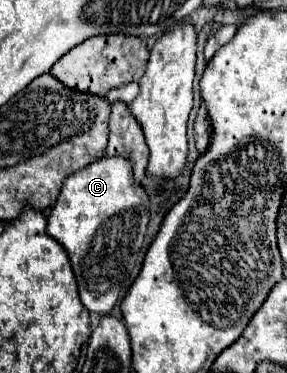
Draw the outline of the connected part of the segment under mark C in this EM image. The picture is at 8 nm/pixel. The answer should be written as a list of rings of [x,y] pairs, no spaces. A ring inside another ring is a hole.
[[[125,156],[99,158],[67,176],[63,182],[47,218],[47,234],[59,240],[67,250],[75,270],[79,296],[89,312],[110,313],[114,307],[107,306],[115,306],[115,290],[119,294],[121,284],[133,282],[133,270],[143,246],[147,222],[149,194],[145,186],[135,182],[133,162]]]

